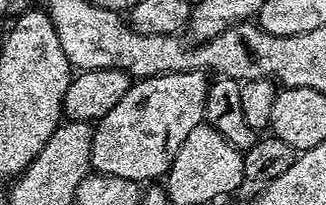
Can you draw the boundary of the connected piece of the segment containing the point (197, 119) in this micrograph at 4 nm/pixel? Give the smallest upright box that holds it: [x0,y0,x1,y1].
[91,70,210,184]

